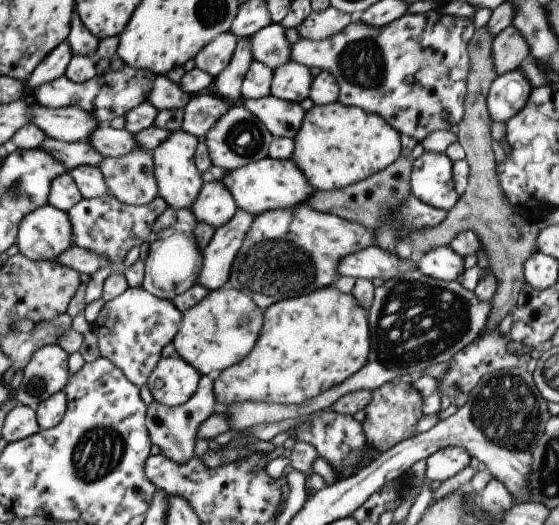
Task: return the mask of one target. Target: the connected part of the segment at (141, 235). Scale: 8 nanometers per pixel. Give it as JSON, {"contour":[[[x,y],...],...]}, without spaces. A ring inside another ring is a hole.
{"contour":[[[110,194],[92,199],[82,198],[66,212],[71,225],[72,244],[92,253],[105,255],[113,268],[121,270],[127,250],[146,242],[153,221],[167,207],[159,196],[144,205],[125,204]]]}

